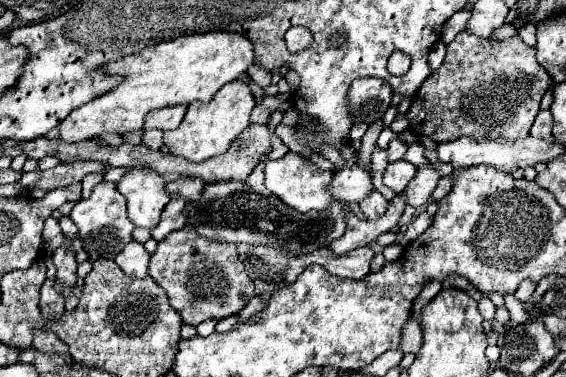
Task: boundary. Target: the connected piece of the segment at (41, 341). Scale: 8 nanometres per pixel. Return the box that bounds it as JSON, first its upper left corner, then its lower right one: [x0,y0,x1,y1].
[32,329,68,355]

